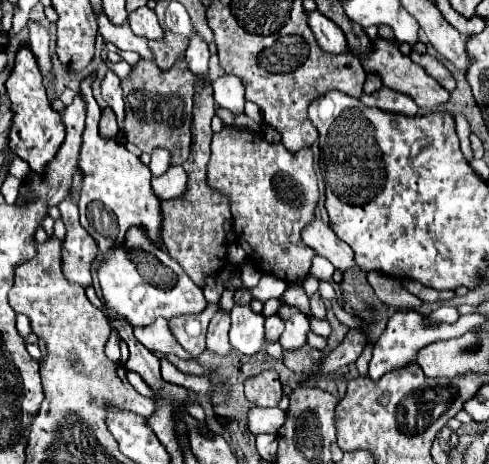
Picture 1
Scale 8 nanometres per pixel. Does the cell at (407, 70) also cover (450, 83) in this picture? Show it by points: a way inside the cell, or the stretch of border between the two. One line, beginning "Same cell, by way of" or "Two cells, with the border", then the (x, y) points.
Two cells, with the border (409, 56), (418, 66), (421, 66), (426, 71), (428, 76), (434, 78), (440, 86), (443, 86), (451, 93)

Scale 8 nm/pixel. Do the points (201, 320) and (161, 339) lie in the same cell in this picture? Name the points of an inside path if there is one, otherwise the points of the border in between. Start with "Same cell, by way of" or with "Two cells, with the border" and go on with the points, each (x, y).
Two cells, with the border (169, 321), (171, 333), (182, 345), (182, 348), (187, 350), (187, 353), (190, 353), (194, 358)

